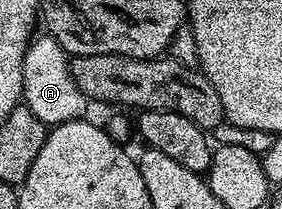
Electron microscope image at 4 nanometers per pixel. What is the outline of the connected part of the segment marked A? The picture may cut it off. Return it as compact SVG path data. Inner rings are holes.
M49 33L35 34L26 47L22 66L22 103L47 125L67 123L87 114L88 100L72 77L66 50Z

